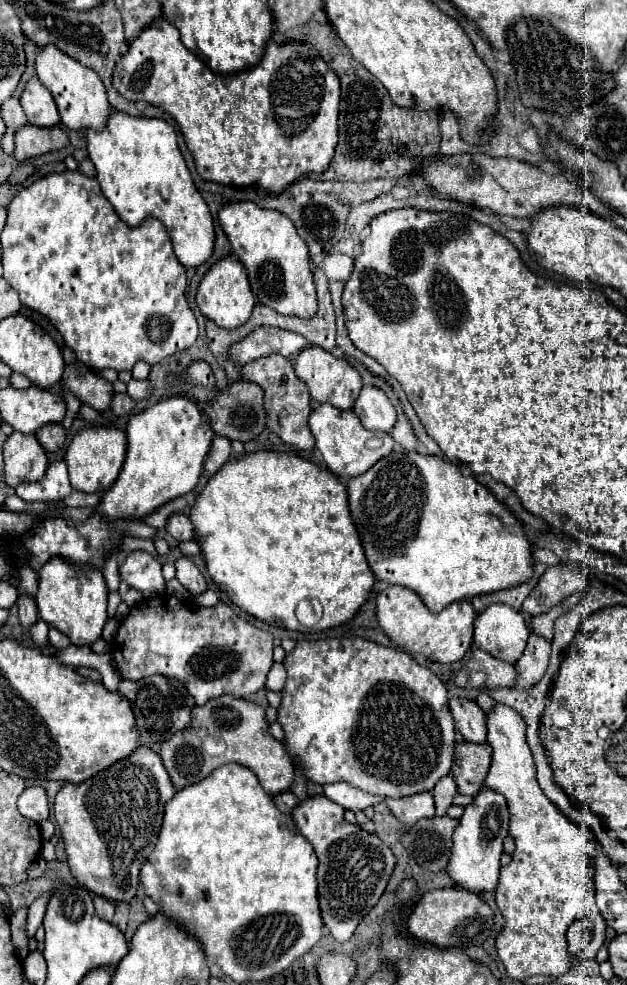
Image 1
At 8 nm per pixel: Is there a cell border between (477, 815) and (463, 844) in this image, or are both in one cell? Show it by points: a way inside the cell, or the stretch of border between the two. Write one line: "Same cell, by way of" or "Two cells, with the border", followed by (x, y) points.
Same cell, by way of (459, 841)

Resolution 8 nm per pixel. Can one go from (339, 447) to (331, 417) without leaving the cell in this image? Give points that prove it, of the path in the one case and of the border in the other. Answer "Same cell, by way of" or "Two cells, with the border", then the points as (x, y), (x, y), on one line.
Same cell, by way of (337, 432)

